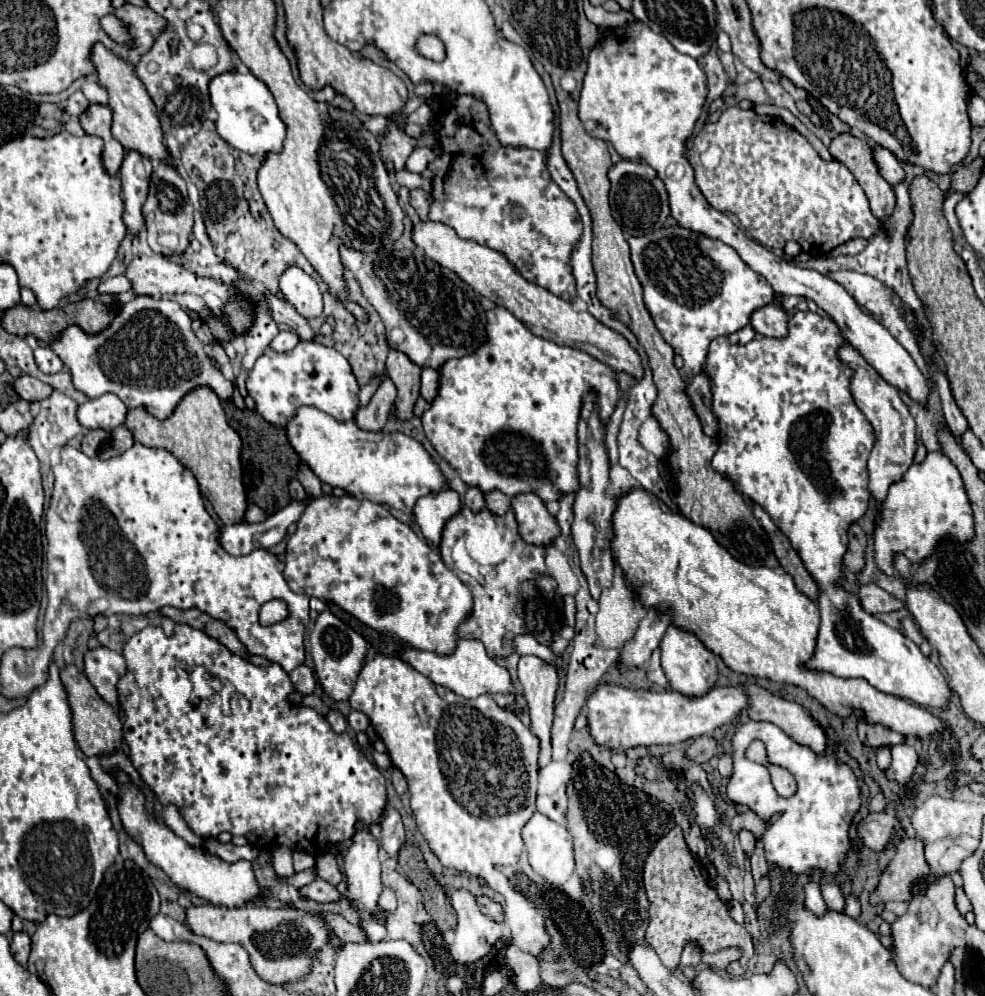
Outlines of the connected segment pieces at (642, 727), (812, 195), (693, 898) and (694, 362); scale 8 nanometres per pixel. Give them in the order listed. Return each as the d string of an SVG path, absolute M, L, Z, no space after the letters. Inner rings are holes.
M604 683L586 697L584 715L594 743L610 751L622 751L632 747L676 745L696 739L712 733L716 727L732 723L746 705L748 697L740 687L714 687L700 697L688 697L678 691L644 691Z
M740 107L724 109L720 119L716 123L706 123L698 137L690 143L688 159L696 173L696 185L706 201L718 211L734 213L746 229L746 235L768 249L782 249L786 241L796 241L804 253L822 257L854 237L870 239L872 235L890 231L886 221L880 221L872 215L868 197L848 167L844 167L840 161L822 161L814 147L778 117L760 117L752 109L744 111ZM710 145L718 145L722 151L720 163L714 169L704 167L700 161L702 153Z
M674 827L652 847L650 855L644 861L642 881L650 903L648 907L650 923L648 923L644 941L648 943L648 947L656 951L664 967L674 971L680 963L684 945L688 941L694 941L700 945L702 953L718 953L728 947L742 949L742 957L730 963L726 971L732 977L740 977L746 973L748 961L754 955L750 933L746 931L744 925L738 925L730 917L728 905L722 903L716 889L710 887L710 881L706 879L700 861L686 847L680 827Z
M676 225L644 237L630 237L628 245L644 289L644 305L660 335L684 359L684 377L704 371L712 339L746 327L752 311L774 301L768 281L752 271L730 245L708 235Z

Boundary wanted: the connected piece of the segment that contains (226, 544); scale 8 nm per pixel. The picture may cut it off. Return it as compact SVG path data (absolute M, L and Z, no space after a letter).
M306 497L304 501L290 501L284 509L276 511L270 515L264 523L238 523L238 525L226 525L220 527L218 531L218 543L222 549L230 555L248 555L254 549L270 549L278 545L284 535L288 525L296 523L312 497Z

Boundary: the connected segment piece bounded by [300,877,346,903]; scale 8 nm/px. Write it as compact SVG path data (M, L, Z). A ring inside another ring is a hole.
M316 877L316 879L314 879L310 885L306 885L306 887L300 887L300 893L302 893L304 897L310 897L310 899L318 901L318 903L346 901L346 895L344 895L344 893L340 893L334 885L330 885L328 881L324 881L324 879L320 879L320 877Z

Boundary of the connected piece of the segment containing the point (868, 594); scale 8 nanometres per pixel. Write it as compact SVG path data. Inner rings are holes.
M874 583L862 585L856 595L858 595L860 603L864 603L864 609L866 609L866 611L872 611L872 613L898 611L898 609L904 609L904 607L906 607L904 601L896 599L894 595L886 593L884 589L880 589L880 587L874 585Z

